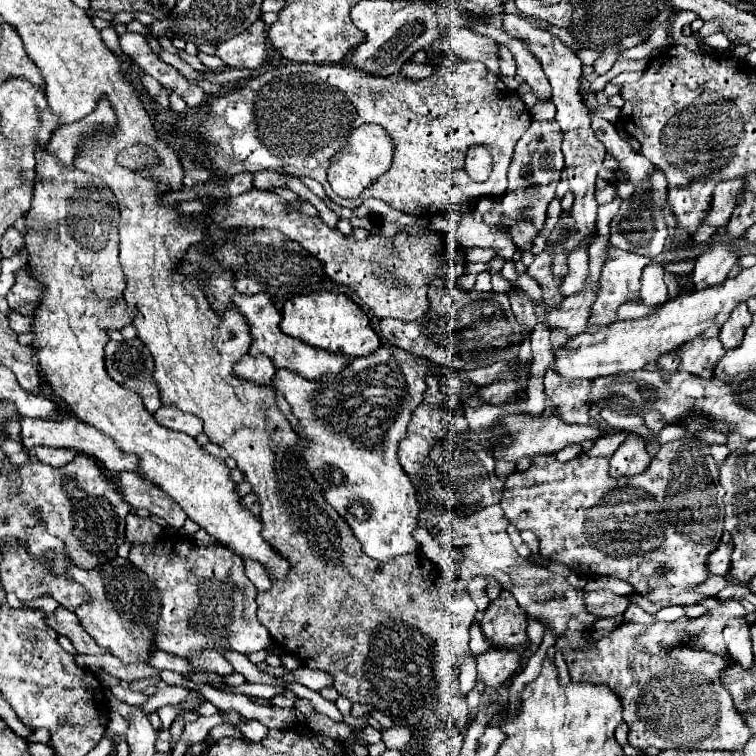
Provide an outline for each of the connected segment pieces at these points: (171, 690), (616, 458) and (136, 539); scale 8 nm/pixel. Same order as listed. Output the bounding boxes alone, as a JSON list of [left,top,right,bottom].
[[144,685,182,711],[610,433,650,477],[126,513,162,543]]

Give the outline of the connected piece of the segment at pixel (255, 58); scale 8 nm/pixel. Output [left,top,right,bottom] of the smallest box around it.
[216,19,266,69]

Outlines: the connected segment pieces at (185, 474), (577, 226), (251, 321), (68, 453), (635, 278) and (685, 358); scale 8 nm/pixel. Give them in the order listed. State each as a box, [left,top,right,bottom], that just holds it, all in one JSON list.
[[24,145,290,579],[502,13,606,253],[234,293,350,379],[32,447,76,467],[590,245,650,327],[678,339,724,379]]

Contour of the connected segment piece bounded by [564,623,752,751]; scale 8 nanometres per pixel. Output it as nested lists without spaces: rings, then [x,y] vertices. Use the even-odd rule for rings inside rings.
[[[622,623],[616,631],[582,651],[564,649],[572,681],[604,683],[622,699],[624,721],[630,727],[628,741],[638,749],[740,751],[752,731],[722,687],[726,655],[694,651],[684,644],[672,647],[666,655],[650,655],[638,642],[642,632],[641,624]]]

